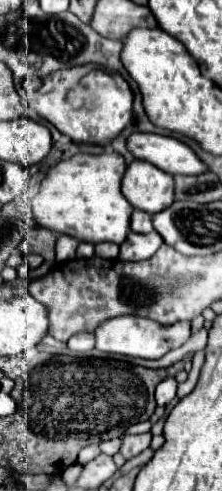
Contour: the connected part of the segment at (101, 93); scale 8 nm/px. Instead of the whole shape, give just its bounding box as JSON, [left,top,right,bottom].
[27,64,132,144]

